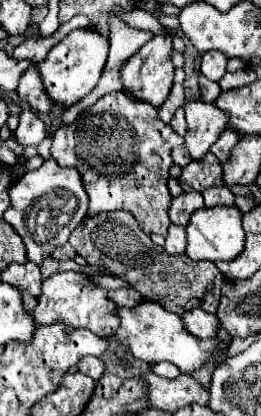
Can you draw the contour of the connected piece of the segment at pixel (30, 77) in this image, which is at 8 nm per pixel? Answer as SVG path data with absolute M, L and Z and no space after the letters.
M31 66L21 74L19 86L17 86L17 94L23 102L27 102L33 110L47 114L53 104L49 104L49 98L45 96L45 90L41 88L41 78L37 76L37 68Z

